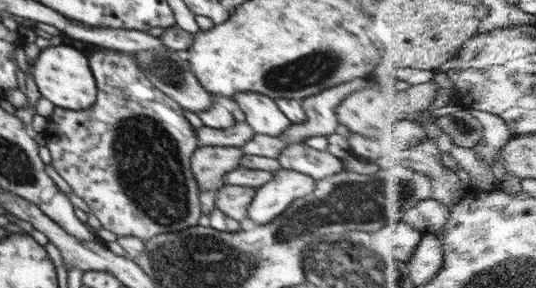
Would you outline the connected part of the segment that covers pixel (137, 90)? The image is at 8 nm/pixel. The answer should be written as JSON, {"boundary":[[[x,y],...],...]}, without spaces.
{"boundary":[[[100,49],[100,51],[94,51],[88,61],[90,61],[90,69],[96,69],[94,77],[96,77],[96,83],[98,83],[98,101],[92,107],[79,111],[54,108],[54,113],[48,118],[48,127],[45,132],[46,146],[51,153],[52,167],[70,185],[73,193],[82,198],[82,201],[92,211],[92,215],[95,215],[96,219],[99,219],[102,228],[108,229],[108,231],[112,231],[112,233],[120,237],[132,235],[132,237],[138,237],[138,239],[146,242],[152,239],[152,237],[162,235],[162,233],[177,233],[188,229],[190,226],[194,227],[198,225],[198,219],[200,219],[202,214],[199,203],[199,194],[201,191],[191,170],[191,157],[200,143],[197,138],[197,131],[184,116],[183,107],[176,103],[174,99],[165,95],[160,89],[157,89],[146,78],[144,71],[141,70],[137,61],[134,58],[125,57],[122,52],[118,53],[118,51],[112,51],[112,49]]]}

